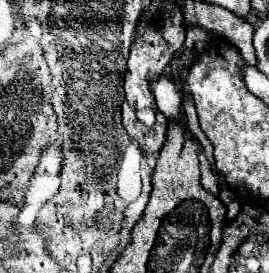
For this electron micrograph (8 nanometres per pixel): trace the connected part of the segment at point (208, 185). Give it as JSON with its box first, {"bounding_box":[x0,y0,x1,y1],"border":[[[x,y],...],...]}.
{"bounding_box":[193,139,221,197],"border":[[[193,139],[197,145],[199,145],[199,167],[201,167],[201,185],[213,193],[215,197],[219,197],[219,191],[221,191],[221,183],[219,183],[219,175],[213,171],[213,167],[209,165],[209,159],[205,157],[205,151],[201,147],[201,143],[197,139]]]}

